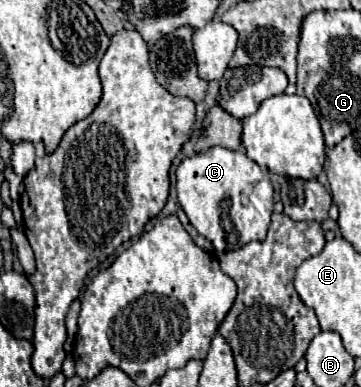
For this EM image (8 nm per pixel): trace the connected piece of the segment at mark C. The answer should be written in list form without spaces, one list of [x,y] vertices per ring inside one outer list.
[[[212,147],[184,159],[176,171],[178,203],[190,223],[202,233],[216,251],[240,249],[250,241],[264,241],[274,207],[272,183],[260,167],[242,151]]]

